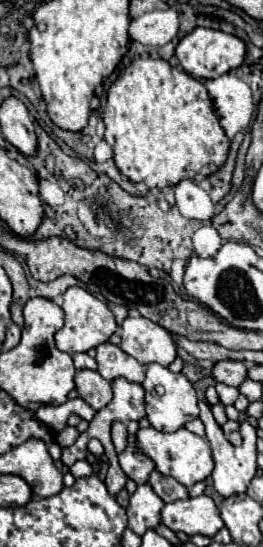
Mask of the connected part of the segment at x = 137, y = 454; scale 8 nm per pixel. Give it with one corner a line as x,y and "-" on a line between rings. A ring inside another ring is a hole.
127,422
127,446
125,450
119,454
119,462
121,462
121,468
127,472
127,476
131,480
135,480
137,484
145,484
149,480
149,474
151,470
155,468
153,460
149,456
145,456
139,446
137,446
137,434
139,430
139,422

